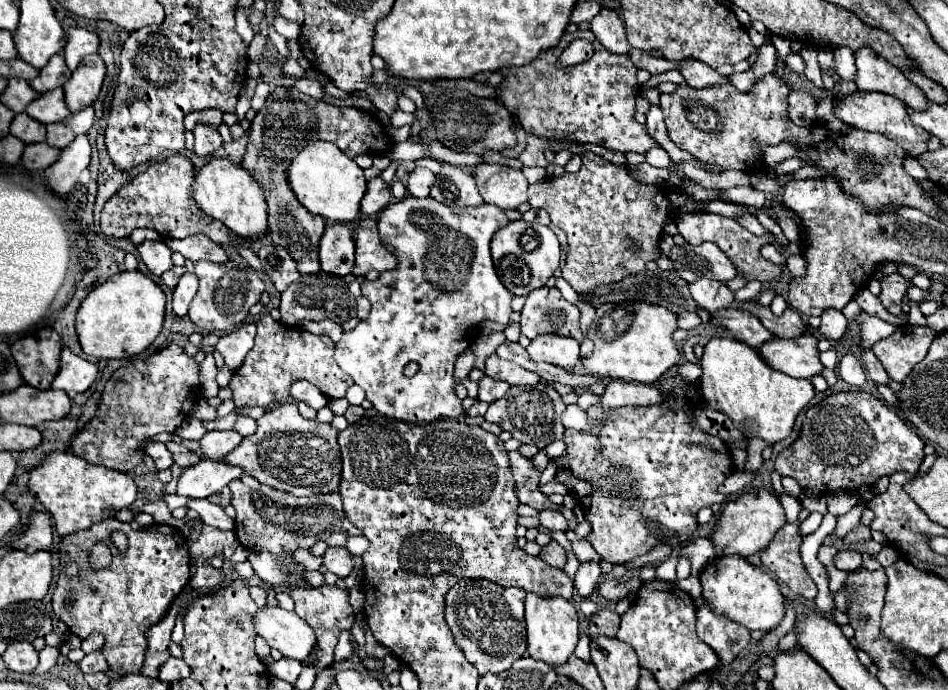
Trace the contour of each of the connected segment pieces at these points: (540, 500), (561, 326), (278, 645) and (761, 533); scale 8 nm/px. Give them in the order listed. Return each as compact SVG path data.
M510 452L510 462L512 462L512 472L514 472L514 480L516 480L516 492L518 492L518 500L522 504L528 504L536 510L548 510L548 508L556 508L562 510L564 506L552 504L538 488L538 480L540 480L540 470L534 466L532 458L522 456L520 452Z
M544 286L540 290L532 290L526 296L520 328L522 334L528 336L530 340L540 334L554 332L582 342L580 310L568 300L564 300L558 288Z
M260 608L254 622L256 634L260 634L270 648L280 650L288 658L304 662L314 650L316 636L296 612L282 608Z
M752 490L724 504L724 510L712 532L712 542L716 546L718 556L738 554L746 558L764 550L774 540L778 528L784 524L786 524L786 512L780 504L780 498L770 490Z

